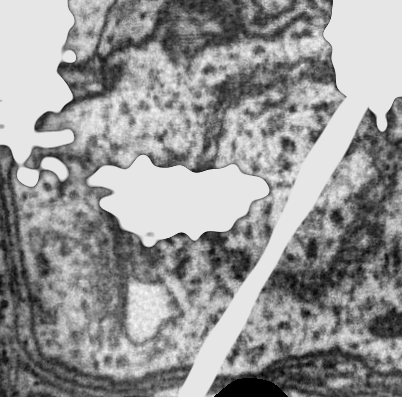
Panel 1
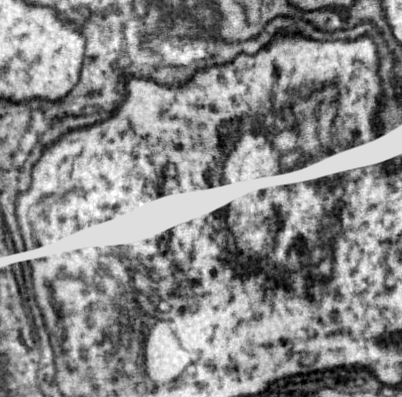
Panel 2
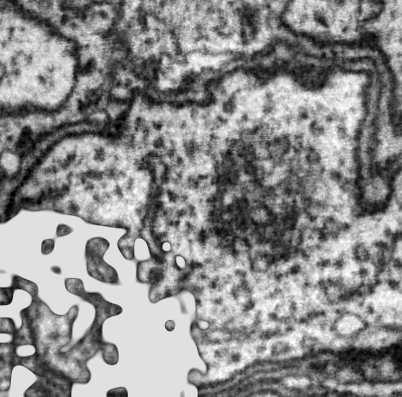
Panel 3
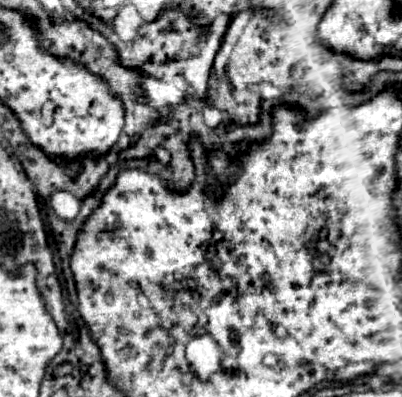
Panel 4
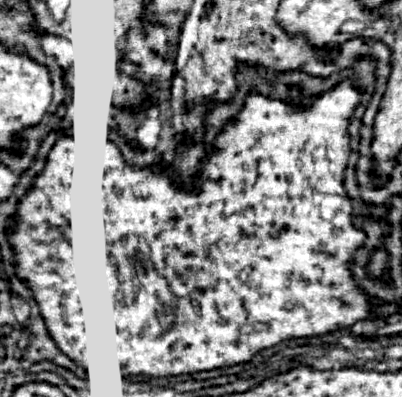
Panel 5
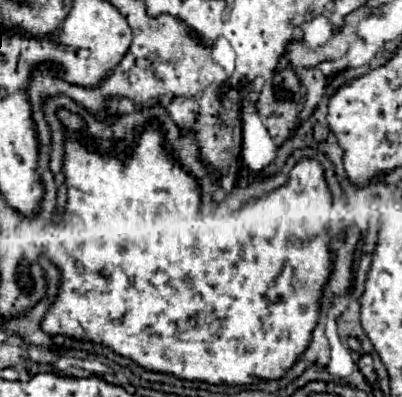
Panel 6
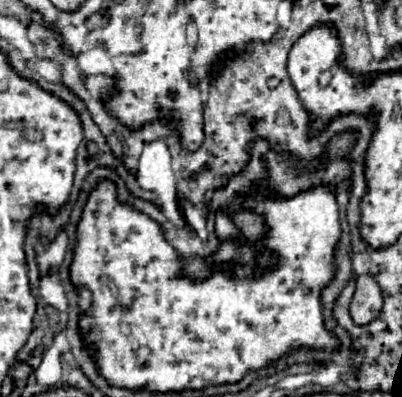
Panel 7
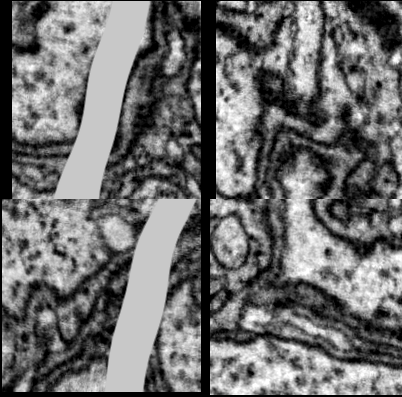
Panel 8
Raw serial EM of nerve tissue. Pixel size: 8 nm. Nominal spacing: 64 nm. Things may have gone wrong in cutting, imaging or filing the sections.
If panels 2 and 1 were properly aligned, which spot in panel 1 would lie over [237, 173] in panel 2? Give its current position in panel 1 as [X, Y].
[236, 156]

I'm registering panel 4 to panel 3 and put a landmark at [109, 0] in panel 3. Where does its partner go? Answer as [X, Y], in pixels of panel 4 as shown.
[158, 27]

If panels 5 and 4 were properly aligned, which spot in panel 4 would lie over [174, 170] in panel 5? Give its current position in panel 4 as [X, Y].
[211, 210]

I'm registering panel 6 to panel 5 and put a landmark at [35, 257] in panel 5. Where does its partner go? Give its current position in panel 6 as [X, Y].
[321, 270]

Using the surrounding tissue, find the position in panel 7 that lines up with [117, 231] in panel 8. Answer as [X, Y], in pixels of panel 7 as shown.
[86, 73]

